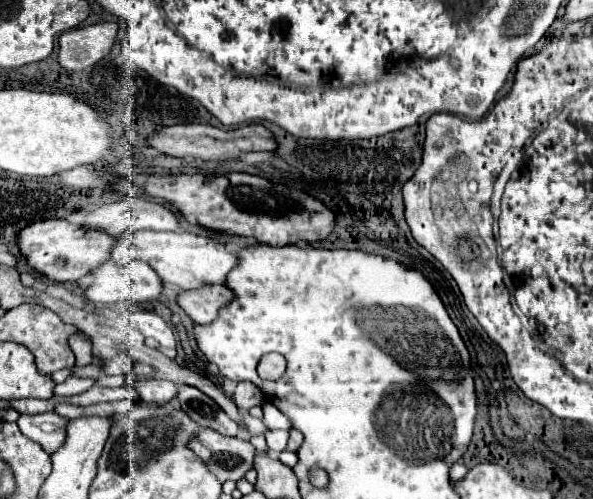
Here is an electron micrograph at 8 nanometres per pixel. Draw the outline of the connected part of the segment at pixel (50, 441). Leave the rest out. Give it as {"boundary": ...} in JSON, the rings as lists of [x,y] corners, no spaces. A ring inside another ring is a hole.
{"boundary":[[[39,413],[39,415],[21,415],[17,425],[21,433],[37,441],[51,455],[65,441],[67,421],[69,419],[59,417],[57,413]]]}

